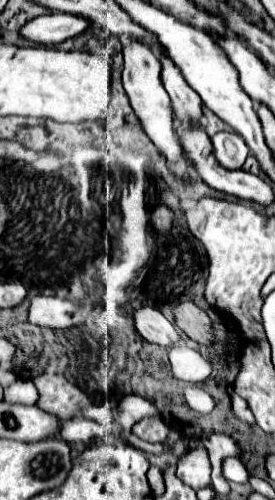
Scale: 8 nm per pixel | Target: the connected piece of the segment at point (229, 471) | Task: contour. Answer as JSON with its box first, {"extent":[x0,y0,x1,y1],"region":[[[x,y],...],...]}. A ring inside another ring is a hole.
{"extent":[223,457,249,483],"region":[[[227,457],[223,461],[223,475],[235,483],[249,483],[249,473],[247,473],[245,465],[241,463],[241,459],[237,459],[237,457]]]}

